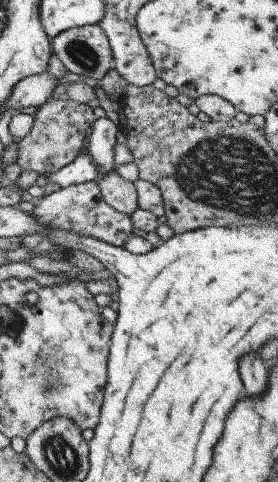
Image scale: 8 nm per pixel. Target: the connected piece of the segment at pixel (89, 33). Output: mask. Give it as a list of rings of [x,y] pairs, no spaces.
[[[96,24],[68,28],[50,40],[50,47],[67,71],[96,82],[113,67],[107,37]]]

